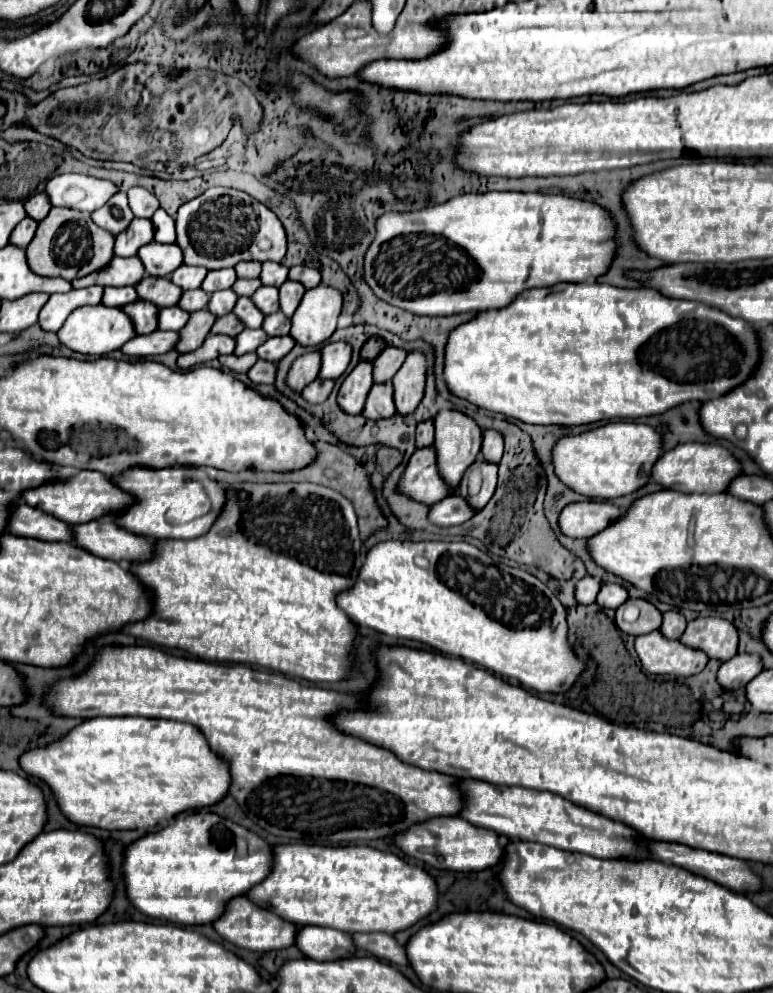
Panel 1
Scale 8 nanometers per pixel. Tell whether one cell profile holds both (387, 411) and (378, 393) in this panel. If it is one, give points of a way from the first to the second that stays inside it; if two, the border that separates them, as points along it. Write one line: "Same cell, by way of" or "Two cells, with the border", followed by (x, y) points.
Same cell, by way of (387, 408)

